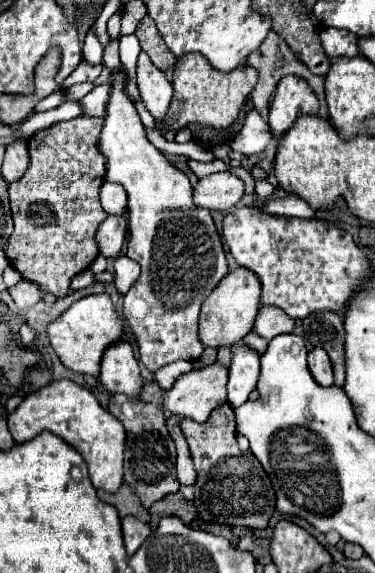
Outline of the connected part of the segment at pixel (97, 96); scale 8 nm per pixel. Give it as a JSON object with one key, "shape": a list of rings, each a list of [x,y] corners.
{"shape":[[[111,81],[105,85],[95,87],[89,95],[81,99],[83,105],[83,115],[95,115],[95,117],[105,117],[105,107],[107,107],[107,97],[111,93]]]}

